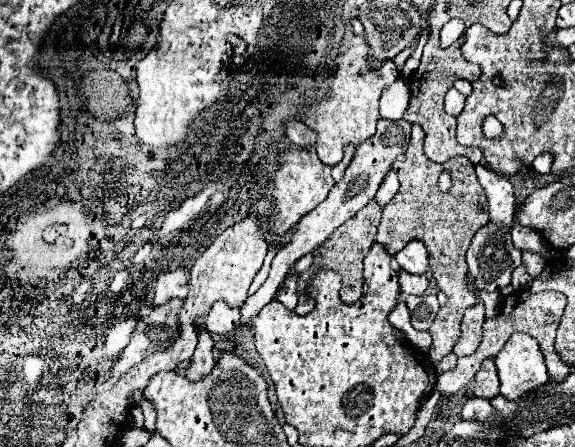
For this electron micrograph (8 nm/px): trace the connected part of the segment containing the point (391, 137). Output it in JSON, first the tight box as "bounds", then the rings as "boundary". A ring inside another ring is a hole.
{"bounds":[242,119,412,323],"boundary":[[[378,119],[376,133],[374,133],[370,139],[366,139],[366,143],[358,145],[358,147],[356,147],[356,153],[354,153],[354,145],[346,147],[342,161],[332,167],[332,177],[334,177],[334,181],[338,181],[338,179],[342,177],[342,173],[344,173],[344,177],[330,189],[328,197],[326,197],[314,211],[310,211],[306,217],[300,219],[300,223],[296,225],[296,229],[294,229],[294,233],[292,233],[290,243],[286,243],[284,249],[278,251],[278,255],[276,255],[274,261],[272,261],[272,269],[270,269],[270,275],[268,275],[266,283],[264,283],[252,297],[248,297],[246,303],[242,305],[242,321],[244,321],[244,323],[250,323],[250,321],[258,315],[258,311],[274,299],[274,295],[276,295],[280,283],[284,281],[286,273],[292,269],[292,265],[294,265],[302,255],[312,253],[316,247],[320,247],[320,245],[332,235],[334,229],[338,229],[342,223],[346,223],[350,217],[354,217],[354,215],[376,195],[376,191],[378,191],[382,179],[384,179],[386,173],[390,171],[390,165],[392,165],[394,157],[403,154],[408,147],[410,127],[412,127],[412,123],[408,123],[408,121],[404,121],[404,119],[400,119],[400,121]]]}

